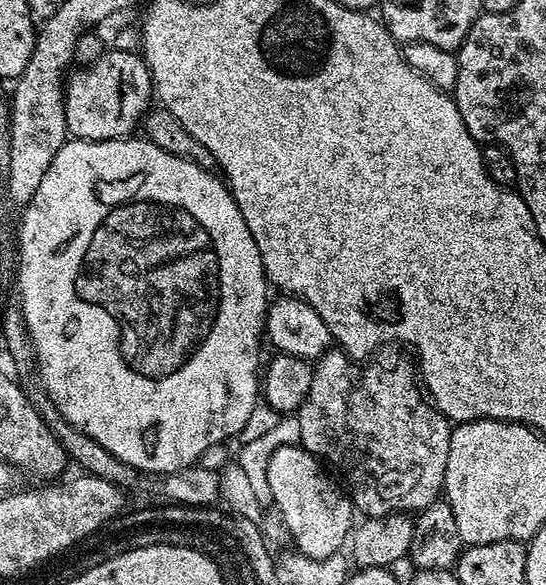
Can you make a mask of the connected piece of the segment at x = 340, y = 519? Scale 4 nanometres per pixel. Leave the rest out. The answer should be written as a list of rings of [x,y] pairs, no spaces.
[[[300,445],[281,447],[273,454],[267,467],[272,506],[277,507],[281,514],[281,519],[297,546],[294,548],[313,559],[326,559],[338,554],[344,543],[346,546],[355,527],[352,498],[344,490],[341,492],[333,484],[332,478],[334,476],[323,466],[322,460]]]

